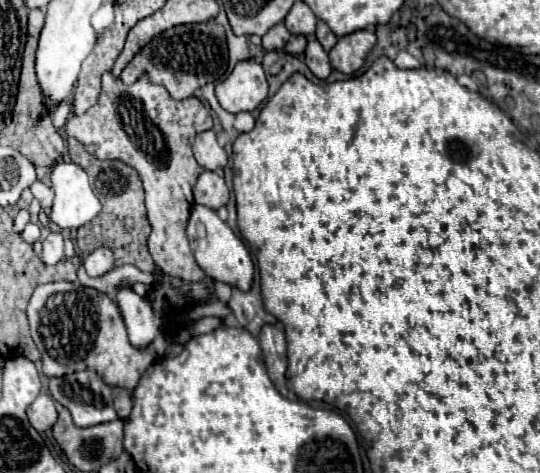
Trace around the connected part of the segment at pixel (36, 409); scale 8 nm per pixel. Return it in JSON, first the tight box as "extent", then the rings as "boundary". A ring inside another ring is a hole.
{"extent":[27,395,57,433],"boundary":[[[39,395],[27,409],[27,417],[31,425],[43,433],[51,429],[57,423],[57,409],[55,409],[55,399],[51,395]]]}

